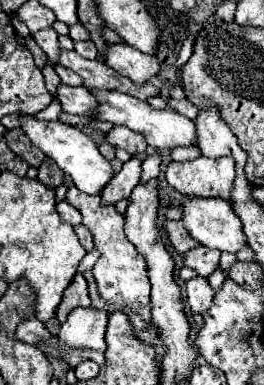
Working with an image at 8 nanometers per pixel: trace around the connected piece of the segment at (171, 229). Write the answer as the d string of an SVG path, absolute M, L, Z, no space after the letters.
M167 222L167 224L165 224L165 228L167 228L169 240L171 240L171 244L175 246L175 250L177 250L177 252L185 254L185 252L189 252L189 250L193 250L193 248L197 248L197 246L199 246L199 242L197 242L197 240L193 240L193 238L191 238L191 234L185 230L183 222Z

